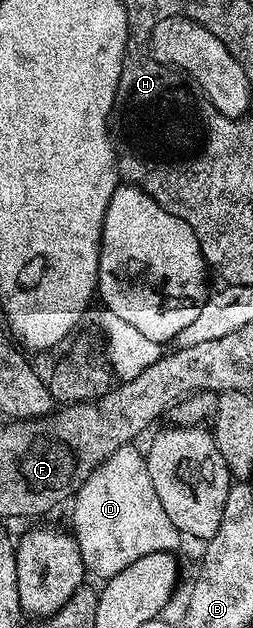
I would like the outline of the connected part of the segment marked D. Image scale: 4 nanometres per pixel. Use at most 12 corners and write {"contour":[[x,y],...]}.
{"contour":[[145,453],[110,454],[71,501],[85,569],[101,581],[177,551]]}

